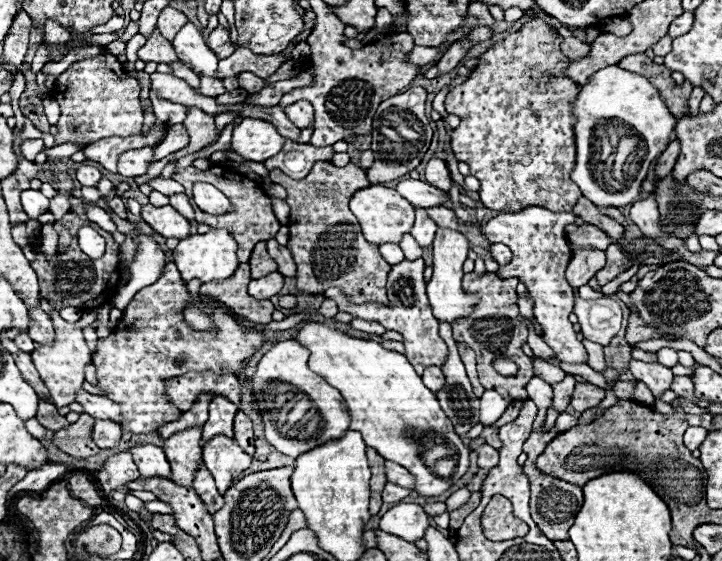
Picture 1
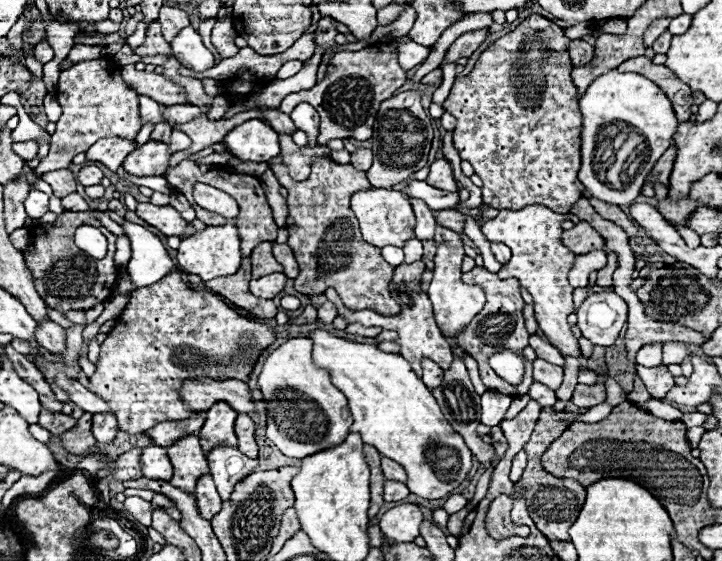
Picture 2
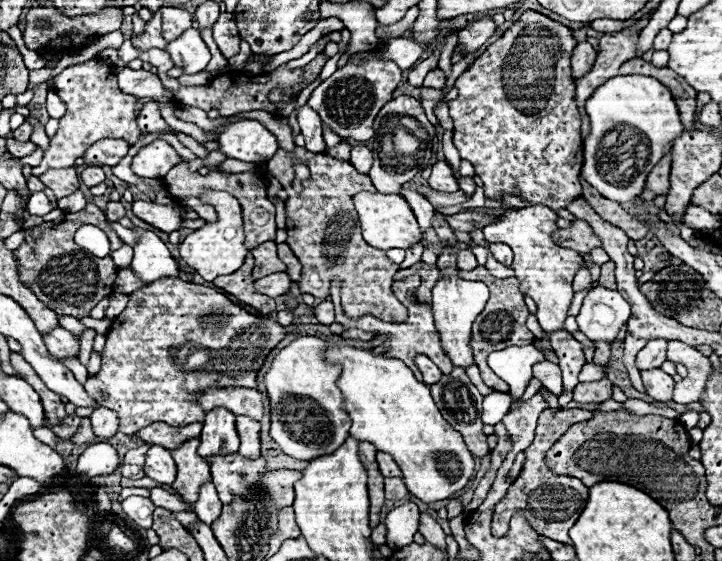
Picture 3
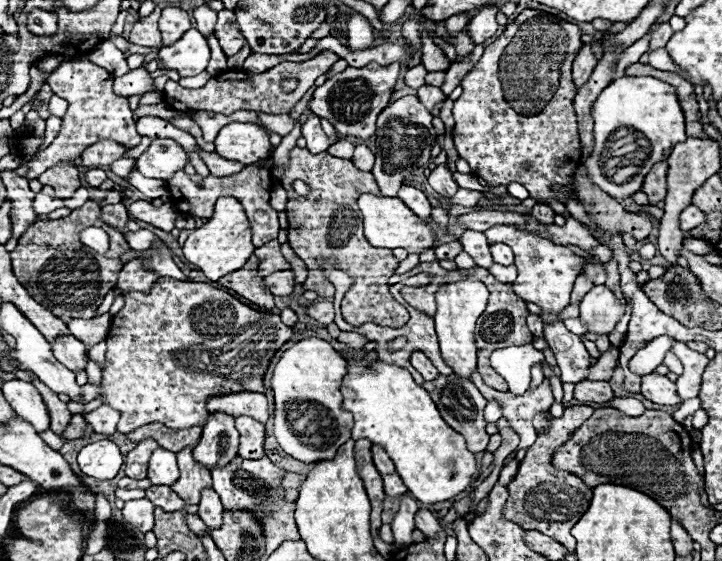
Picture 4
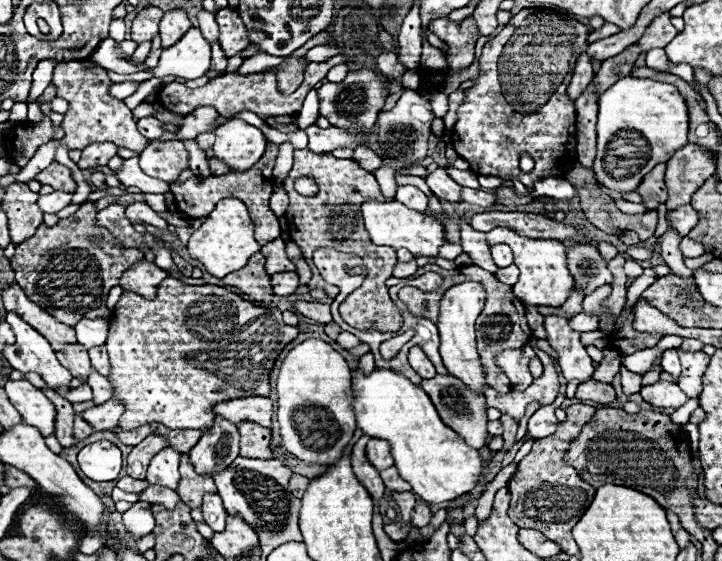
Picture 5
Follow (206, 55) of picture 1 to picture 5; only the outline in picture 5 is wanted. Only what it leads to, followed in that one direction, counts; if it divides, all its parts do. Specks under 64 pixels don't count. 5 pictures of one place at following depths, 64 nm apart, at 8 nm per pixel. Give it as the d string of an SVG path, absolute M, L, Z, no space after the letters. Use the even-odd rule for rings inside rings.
M190 28L174 46L164 48L160 62L152 68L154 78L180 76L184 80L200 78L210 68L210 42L206 42L198 28Z

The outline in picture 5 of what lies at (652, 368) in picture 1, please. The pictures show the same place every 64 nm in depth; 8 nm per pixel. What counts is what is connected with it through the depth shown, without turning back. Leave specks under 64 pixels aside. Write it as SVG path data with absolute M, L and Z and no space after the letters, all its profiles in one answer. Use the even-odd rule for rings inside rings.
M664 380L642 386L640 394L646 402L660 406L660 408L680 408L688 400L688 396L684 396L684 392L680 392L676 382L664 382Z

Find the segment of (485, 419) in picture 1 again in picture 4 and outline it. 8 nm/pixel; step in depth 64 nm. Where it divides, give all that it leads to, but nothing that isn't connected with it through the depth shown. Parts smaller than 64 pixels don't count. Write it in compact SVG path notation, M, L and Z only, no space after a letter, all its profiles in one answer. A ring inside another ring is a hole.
M488 400L486 404L486 410L484 410L484 418L486 422L498 422L502 418L502 406L496 402L496 400Z

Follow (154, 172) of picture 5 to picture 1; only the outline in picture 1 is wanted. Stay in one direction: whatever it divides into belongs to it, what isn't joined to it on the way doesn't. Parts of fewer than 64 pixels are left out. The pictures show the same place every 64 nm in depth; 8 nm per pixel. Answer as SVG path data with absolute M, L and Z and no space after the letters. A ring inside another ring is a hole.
M138 148L138 150L128 150L128 152L120 154L120 158L118 158L118 174L130 176L130 178L146 174L146 170L150 166L152 150L154 148Z

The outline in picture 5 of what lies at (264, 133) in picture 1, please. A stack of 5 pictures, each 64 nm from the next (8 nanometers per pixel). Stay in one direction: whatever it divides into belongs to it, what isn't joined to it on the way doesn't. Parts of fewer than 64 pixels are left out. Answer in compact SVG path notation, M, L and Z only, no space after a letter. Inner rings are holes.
M228 120L216 128L214 154L224 160L232 170L244 172L256 164L266 152L264 134L244 120Z

